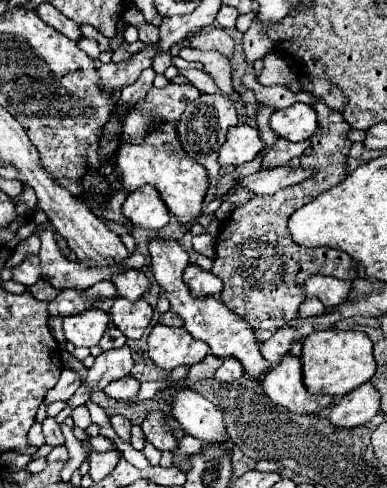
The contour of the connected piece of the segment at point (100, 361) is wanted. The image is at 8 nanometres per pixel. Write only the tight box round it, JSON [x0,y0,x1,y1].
[67,346,133,409]

